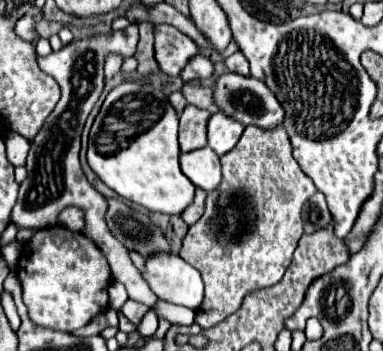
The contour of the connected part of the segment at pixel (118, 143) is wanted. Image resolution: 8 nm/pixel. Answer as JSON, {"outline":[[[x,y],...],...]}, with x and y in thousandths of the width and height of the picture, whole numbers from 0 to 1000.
{"outline":[[[316,234],[300,245],[238,365],[227,462],[238,484],[316,564],[426,610],[473,610],[504,564],[509,530],[467,479],[467,330],[436,274],[394,239]]]}

